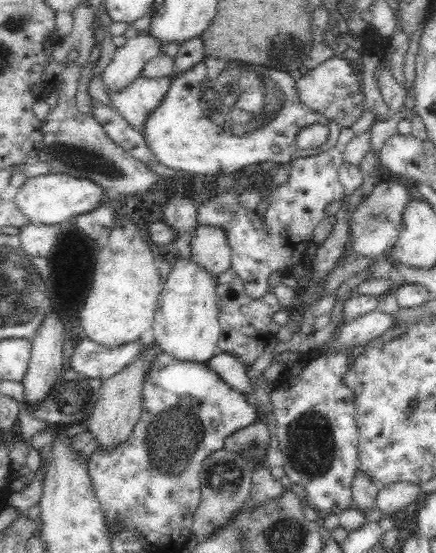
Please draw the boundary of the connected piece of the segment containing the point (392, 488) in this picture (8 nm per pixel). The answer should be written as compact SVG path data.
M395 481L384 484L376 493L375 506L382 513L392 515L404 505L414 502L420 493L420 486L408 482Z

